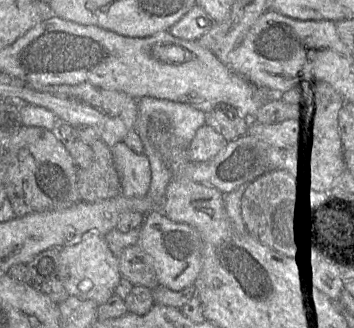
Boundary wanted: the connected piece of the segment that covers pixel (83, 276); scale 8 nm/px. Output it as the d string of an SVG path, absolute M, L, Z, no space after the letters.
M88 231L75 242L59 249L57 278L62 282L69 296L91 300L99 306L114 294L120 281L118 258L109 249L104 236L95 231Z

